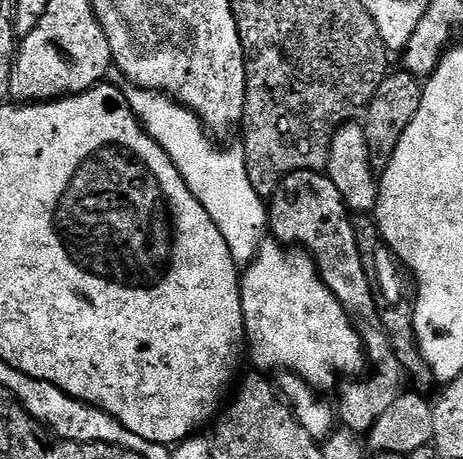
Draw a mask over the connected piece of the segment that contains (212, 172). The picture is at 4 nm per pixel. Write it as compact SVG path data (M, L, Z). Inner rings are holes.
M120 73L114 74L111 82L114 87L119 89L119 93L123 93L127 105L131 105L133 115L137 118L137 122L145 128L146 135L151 136L163 148L167 157L171 157L171 161L175 165L175 169L179 169L187 189L191 189L191 193L199 201L199 205L203 205L203 209L207 209L211 221L215 221L219 233L223 233L223 241L227 241L227 249L231 249L231 257L239 265L248 265L257 256L257 251L267 235L267 203L262 195L255 193L255 185L251 185L251 181L247 177L244 150L237 146L220 151L209 140L210 132L198 119L196 113L188 111L177 100L170 99L168 95L160 91L145 91L142 87L135 86L126 75Z

